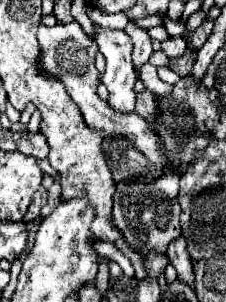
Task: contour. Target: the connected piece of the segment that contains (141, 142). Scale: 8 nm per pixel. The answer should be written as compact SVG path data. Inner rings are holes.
M69 22L69 24L55 24L53 28L41 24L39 26L39 34L37 34L39 46L41 46L41 54L39 54L39 66L43 66L43 74L47 74L49 78L63 82L63 86L67 88L69 96L73 98L73 102L79 106L81 116L85 120L85 124L91 130L103 130L105 138L103 138L103 154L107 160L109 170L113 172L113 180L115 182L123 182L123 178L119 180L119 174L135 174L135 172L153 172L153 174L163 174L167 170L167 154L163 154L163 150L159 150L159 136L151 134L151 126L135 112L129 114L117 114L109 108L109 104L105 100L101 100L97 96L97 84L99 84L99 72L95 68L95 54L97 54L97 46L95 42L83 32L83 28L77 22Z

